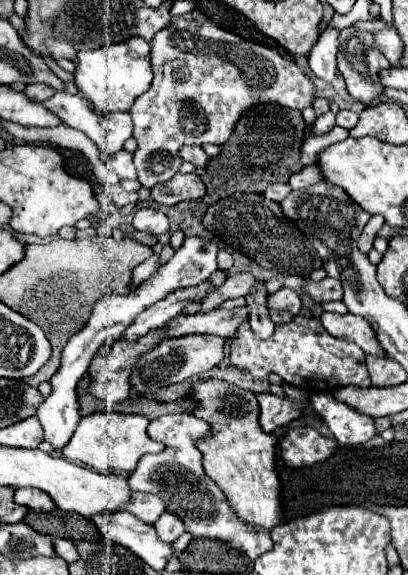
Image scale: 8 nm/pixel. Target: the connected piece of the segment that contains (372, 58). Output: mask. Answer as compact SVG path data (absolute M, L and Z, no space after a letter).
M354 28L340 30L338 34L338 70L346 80L346 90L350 96L364 106L370 106L372 100L380 98L384 92L384 86L380 84L380 70L388 68L390 62L384 58L382 52L376 52L376 46L372 44L370 32L358 32Z

